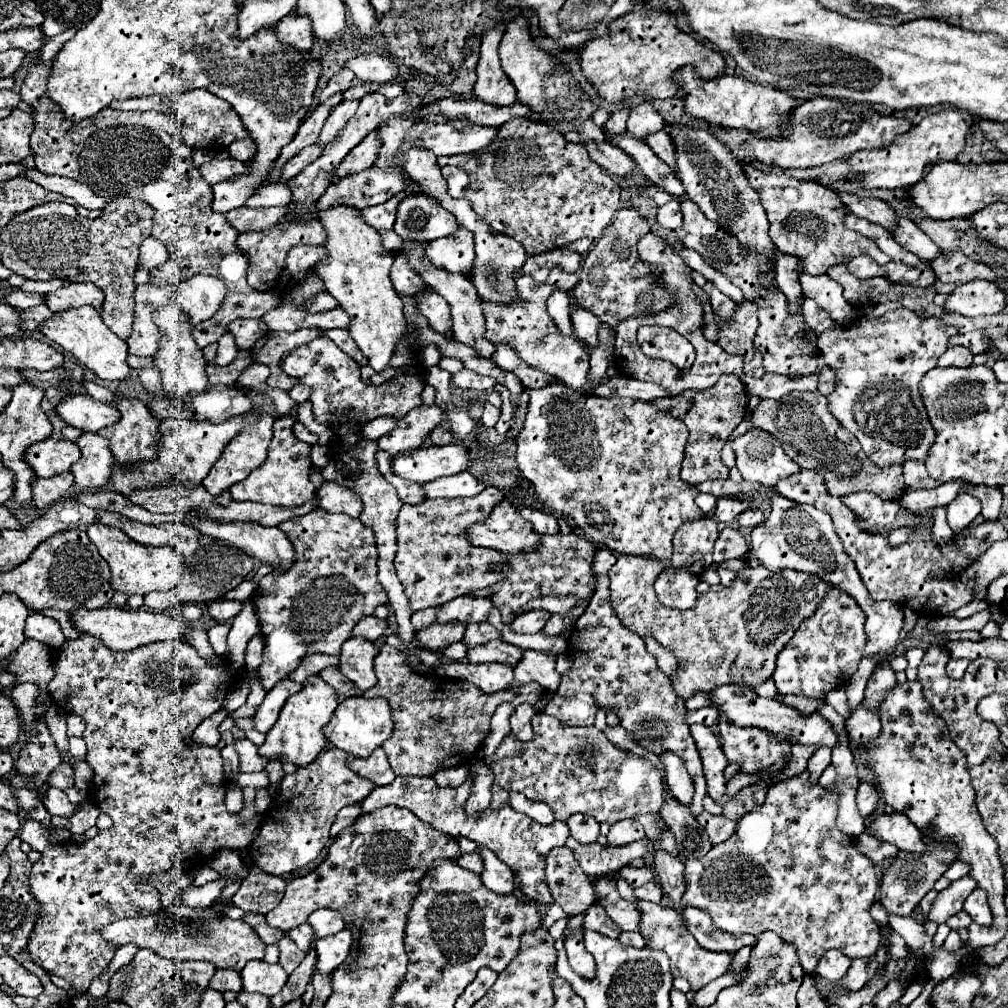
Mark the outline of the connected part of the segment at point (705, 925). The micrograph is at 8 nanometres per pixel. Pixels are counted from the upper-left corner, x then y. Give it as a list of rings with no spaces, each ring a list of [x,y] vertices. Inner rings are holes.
[[[685,905],[683,917],[685,917],[687,929],[695,935],[697,943],[703,949],[735,953],[735,951],[739,951],[745,945],[755,945],[755,937],[753,935],[737,937],[737,935],[731,935],[731,933],[723,933],[721,929],[715,927],[715,923],[711,921],[709,913],[705,913],[701,909],[693,909],[693,907]]]

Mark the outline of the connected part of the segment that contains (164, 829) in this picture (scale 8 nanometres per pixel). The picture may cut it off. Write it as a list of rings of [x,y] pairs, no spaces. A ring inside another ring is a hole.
[[[245,601],[229,631],[229,655],[221,667],[207,665],[187,641],[161,641],[131,651],[113,651],[97,637],[83,635],[61,645],[55,663],[55,677],[49,681],[49,695],[65,713],[83,717],[87,725],[83,739],[87,743],[87,763],[95,771],[93,801],[97,801],[99,809],[113,819],[113,827],[109,831],[99,831],[97,837],[85,841],[85,845],[75,845],[73,841],[49,845],[49,827],[27,817],[21,823],[19,839],[41,851],[41,859],[31,871],[31,893],[41,903],[39,921],[29,939],[31,959],[45,971],[53,971],[69,981],[77,993],[87,993],[91,981],[105,971],[117,951],[115,945],[103,941],[99,935],[101,927],[125,917],[145,917],[161,909],[161,893],[151,883],[153,875],[169,873],[171,869],[195,871],[221,847],[237,851],[249,847],[255,839],[259,817],[241,823],[235,813],[225,809],[221,753],[215,747],[191,749],[187,741],[203,719],[219,711],[223,697],[229,693],[233,683],[243,677],[243,651],[247,641],[257,633],[259,621],[255,617],[255,607]],[[187,685],[189,697],[183,697]]]

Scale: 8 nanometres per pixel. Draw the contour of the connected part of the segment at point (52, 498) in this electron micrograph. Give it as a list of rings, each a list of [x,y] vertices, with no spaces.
[[[61,473],[49,479],[35,479],[33,481],[33,501],[39,509],[47,509],[49,505],[53,505],[57,499],[65,497],[69,493],[73,485],[73,477],[71,473]]]

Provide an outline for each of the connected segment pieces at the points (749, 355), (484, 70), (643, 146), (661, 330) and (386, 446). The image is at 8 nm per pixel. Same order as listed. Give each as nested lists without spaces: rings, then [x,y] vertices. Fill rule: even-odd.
[[[743,301],[743,305],[737,305],[737,311],[743,315],[737,315],[735,321],[743,321],[743,325],[719,325],[719,339],[717,343],[727,351],[735,355],[745,357],[745,371],[753,373],[755,377],[763,377],[765,369],[761,367],[759,351],[753,347],[753,335],[757,331],[757,307],[749,301]]]
[[[505,27],[485,29],[481,43],[481,59],[477,63],[477,83],[473,93],[483,103],[491,105],[513,105],[517,101],[513,85],[503,77],[497,47],[503,37]]]
[[[629,133],[613,137],[613,139],[615,139],[617,147],[621,147],[627,155],[631,155],[635,159],[637,167],[643,171],[643,175],[649,181],[653,181],[657,187],[665,189],[671,195],[677,195],[677,197],[685,195],[685,189],[683,189],[681,181],[677,179],[677,175],[649,149],[647,143],[631,137]]]
[[[639,327],[637,341],[651,357],[671,361],[679,369],[689,369],[695,361],[695,349],[689,341],[669,327]]]
[[[421,405],[407,413],[407,417],[401,421],[397,429],[393,429],[389,435],[383,435],[377,439],[379,449],[387,453],[403,453],[403,451],[413,451],[421,447],[423,439],[439,425],[443,419],[443,411],[437,405]]]

